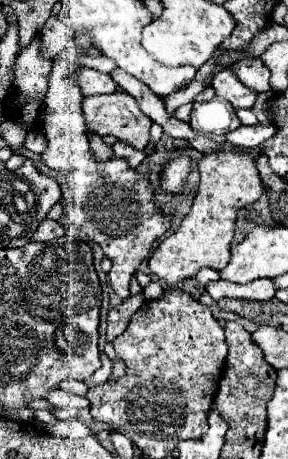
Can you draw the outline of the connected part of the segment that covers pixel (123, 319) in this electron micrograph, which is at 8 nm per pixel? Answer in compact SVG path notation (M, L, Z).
M137 294L137 296L129 296L127 300L123 300L119 306L111 308L109 314L107 314L107 320L109 320L109 326L107 326L107 340L113 342L129 324L131 316L141 308L141 304L145 302L143 294Z

